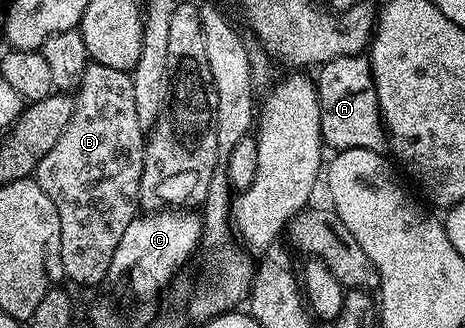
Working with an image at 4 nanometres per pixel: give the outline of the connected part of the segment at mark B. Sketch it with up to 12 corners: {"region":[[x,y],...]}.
{"region":[[89,62],[34,178],[67,282],[96,287],[141,206],[127,71]]}

